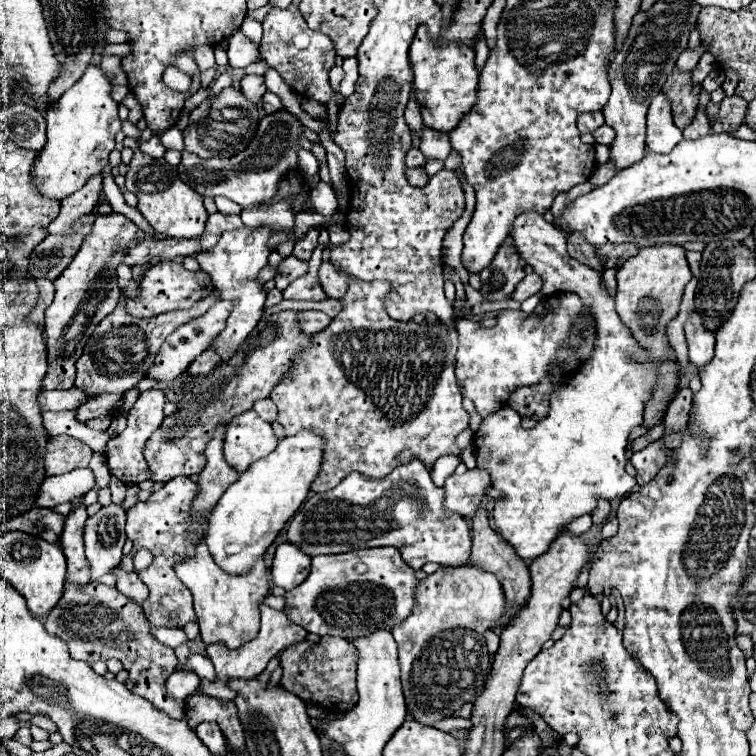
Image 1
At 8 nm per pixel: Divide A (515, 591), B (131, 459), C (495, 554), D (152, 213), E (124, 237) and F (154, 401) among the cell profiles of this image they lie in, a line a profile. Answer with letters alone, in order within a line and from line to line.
A C
B F
D
E

